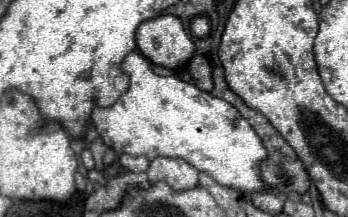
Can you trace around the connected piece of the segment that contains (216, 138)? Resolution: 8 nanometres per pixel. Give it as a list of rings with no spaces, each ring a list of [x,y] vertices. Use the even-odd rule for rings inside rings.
[[[130,52],[121,64],[129,78],[129,91],[124,92],[116,104],[110,108],[94,108],[92,124],[98,130],[100,138],[106,146],[114,148],[118,154],[130,156],[146,156],[154,160],[156,156],[168,158],[184,158],[188,164],[198,168],[200,172],[210,174],[218,184],[234,190],[242,190],[244,194],[252,194],[254,190],[266,188],[260,176],[260,162],[266,160],[268,150],[264,148],[258,134],[252,130],[248,120],[240,116],[240,112],[222,98],[212,96],[196,88],[190,82],[184,82],[178,76],[158,76],[150,70],[150,62],[140,52]]]

